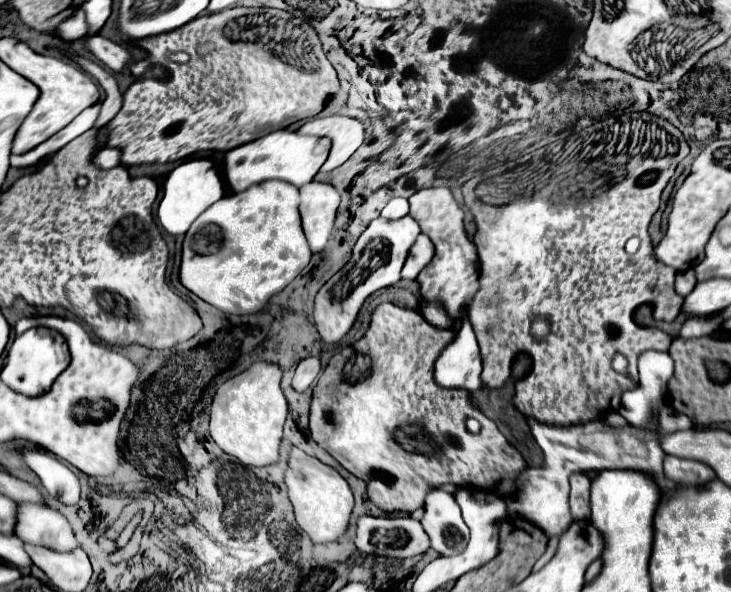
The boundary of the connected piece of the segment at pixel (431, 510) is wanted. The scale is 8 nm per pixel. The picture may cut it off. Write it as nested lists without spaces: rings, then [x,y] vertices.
[[[432,487],[424,499],[424,509],[422,525],[430,535],[432,549],[448,557],[462,553],[468,543],[468,527],[456,499],[450,493]]]

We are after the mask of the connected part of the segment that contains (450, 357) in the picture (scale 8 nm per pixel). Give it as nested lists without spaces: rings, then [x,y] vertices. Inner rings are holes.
[[[462,323],[454,339],[434,361],[434,381],[444,389],[480,389],[482,357],[476,333],[470,323]]]

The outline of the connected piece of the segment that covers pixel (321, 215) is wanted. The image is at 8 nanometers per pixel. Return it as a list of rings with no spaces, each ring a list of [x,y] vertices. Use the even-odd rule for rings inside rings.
[[[310,181],[300,189],[300,217],[312,253],[328,243],[338,205],[340,193],[328,183]]]

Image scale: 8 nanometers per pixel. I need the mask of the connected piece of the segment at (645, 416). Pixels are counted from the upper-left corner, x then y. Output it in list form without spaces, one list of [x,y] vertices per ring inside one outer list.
[[[644,351],[638,361],[640,383],[622,395],[622,417],[634,425],[648,425],[662,409],[666,385],[674,375],[674,361],[662,351]]]

